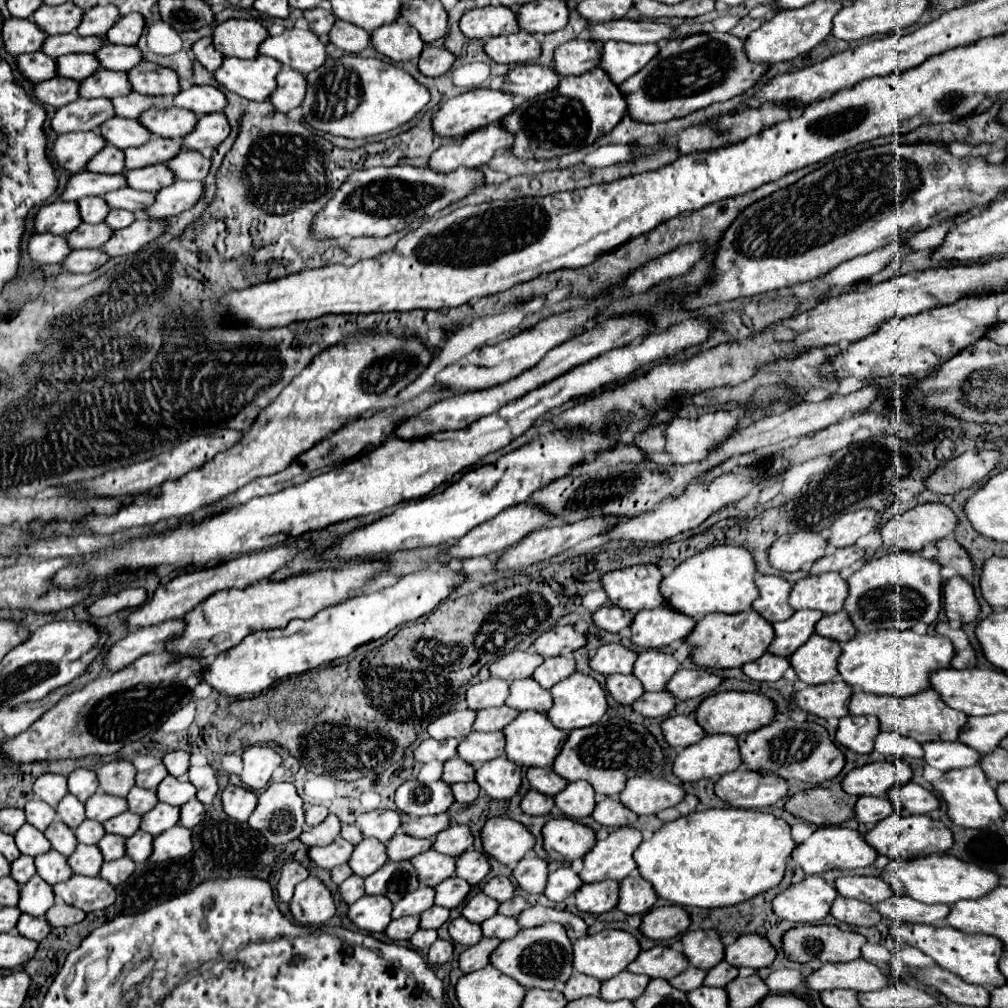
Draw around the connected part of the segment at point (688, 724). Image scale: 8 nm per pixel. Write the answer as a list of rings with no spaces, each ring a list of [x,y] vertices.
[[[694,715],[668,717],[660,727],[672,747],[688,747],[706,735],[706,731],[696,723]]]

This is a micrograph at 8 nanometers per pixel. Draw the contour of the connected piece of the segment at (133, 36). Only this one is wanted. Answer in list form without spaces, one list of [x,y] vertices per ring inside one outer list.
[[[130,13],[120,17],[116,25],[106,33],[106,37],[114,45],[136,45],[144,27],[146,27],[146,19],[140,13]]]

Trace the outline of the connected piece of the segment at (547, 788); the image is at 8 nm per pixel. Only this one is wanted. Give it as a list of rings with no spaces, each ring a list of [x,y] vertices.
[[[530,767],[526,777],[534,791],[540,791],[546,795],[556,795],[568,785],[568,781],[564,781],[564,777],[560,777],[558,773],[552,771],[552,767]]]

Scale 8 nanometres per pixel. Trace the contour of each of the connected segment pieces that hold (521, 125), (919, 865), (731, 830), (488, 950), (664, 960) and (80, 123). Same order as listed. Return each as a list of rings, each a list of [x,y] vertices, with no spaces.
[[[596,67],[584,75],[562,77],[554,91],[528,99],[510,113],[502,125],[516,135],[512,153],[522,159],[550,159],[592,145],[604,133],[610,133],[626,115],[628,103],[612,77]]]
[[[938,853],[918,857],[918,859],[908,859],[908,861],[892,859],[880,877],[890,885],[894,885],[892,887],[894,893],[900,893],[900,889],[904,889],[904,893],[900,895],[910,895],[912,899],[922,903],[946,903],[946,905],[952,905],[960,899],[984,897],[1000,885],[1000,875],[996,871],[984,869],[974,863],[966,863],[958,857],[938,855]]]
[[[734,807],[722,809],[706,809],[684,815],[676,821],[664,823],[650,841],[644,841],[636,851],[634,859],[638,863],[638,871],[644,879],[648,879],[656,893],[682,907],[728,907],[742,901],[752,899],[758,893],[774,889],[780,885],[786,873],[786,859],[796,849],[796,841],[790,835],[790,825],[784,819],[774,817],[772,813],[762,811],[746,811]]]
[[[484,937],[480,943],[468,947],[462,955],[460,955],[460,969],[464,973],[472,973],[472,971],[478,971],[482,967],[486,967],[490,963],[490,955],[494,953],[494,949],[500,945],[502,941],[496,939],[496,937]]]
[[[656,945],[648,951],[642,951],[636,957],[636,961],[632,961],[628,971],[644,973],[652,979],[656,979],[656,977],[672,979],[678,973],[686,971],[688,965],[690,965],[690,961],[688,961],[688,957],[684,957],[684,953],[674,951],[672,947],[666,947],[666,945]]]
[[[80,99],[60,107],[52,119],[52,129],[56,133],[70,131],[94,131],[104,121],[116,117],[112,99]]]

